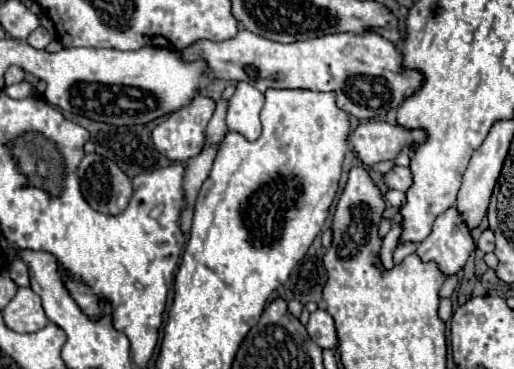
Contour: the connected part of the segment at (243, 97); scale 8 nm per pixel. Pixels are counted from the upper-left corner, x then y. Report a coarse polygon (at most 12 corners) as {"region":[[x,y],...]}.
{"region":[[237,83],[227,127],[249,141],[261,135],[263,93]]}

